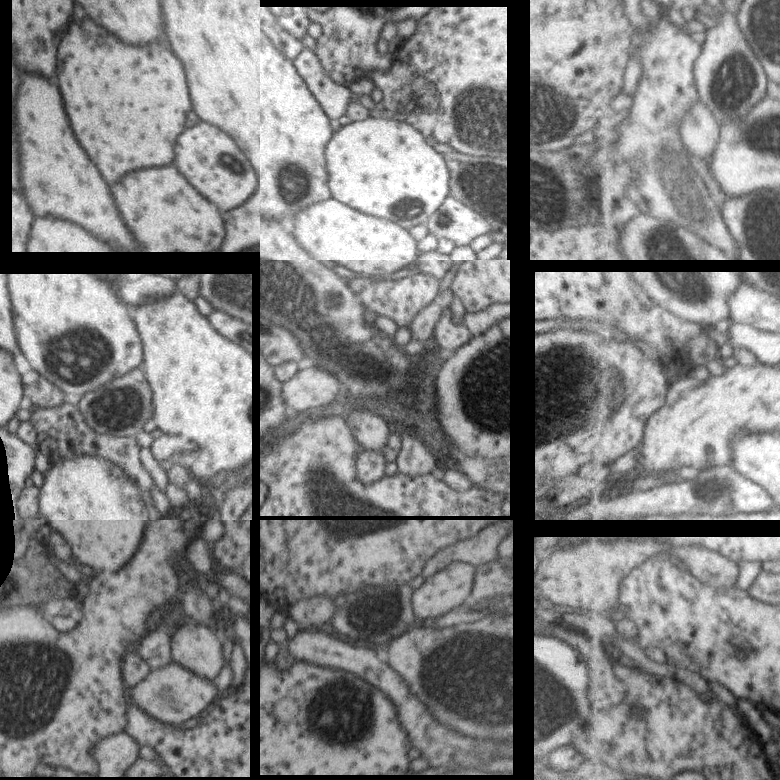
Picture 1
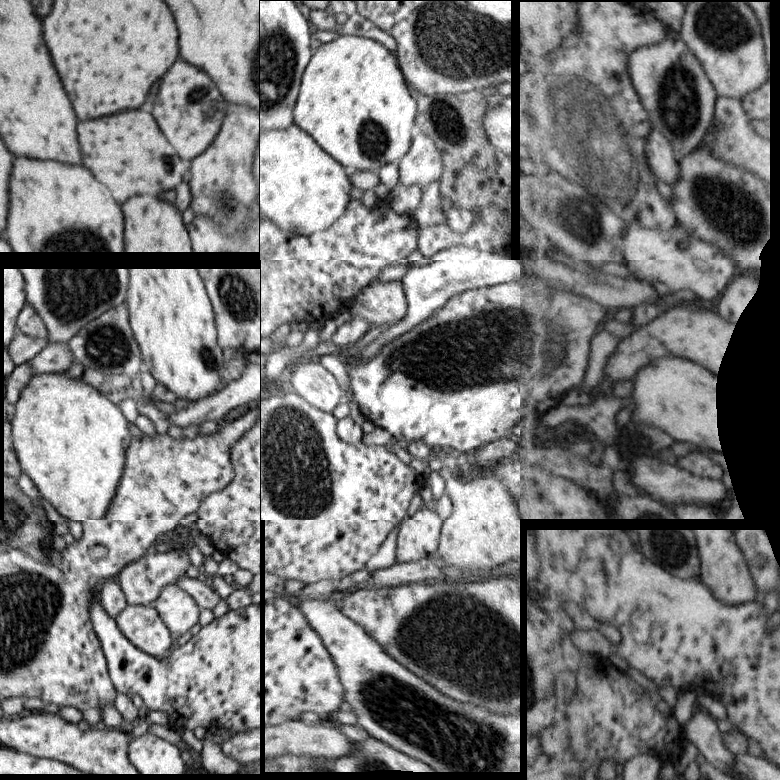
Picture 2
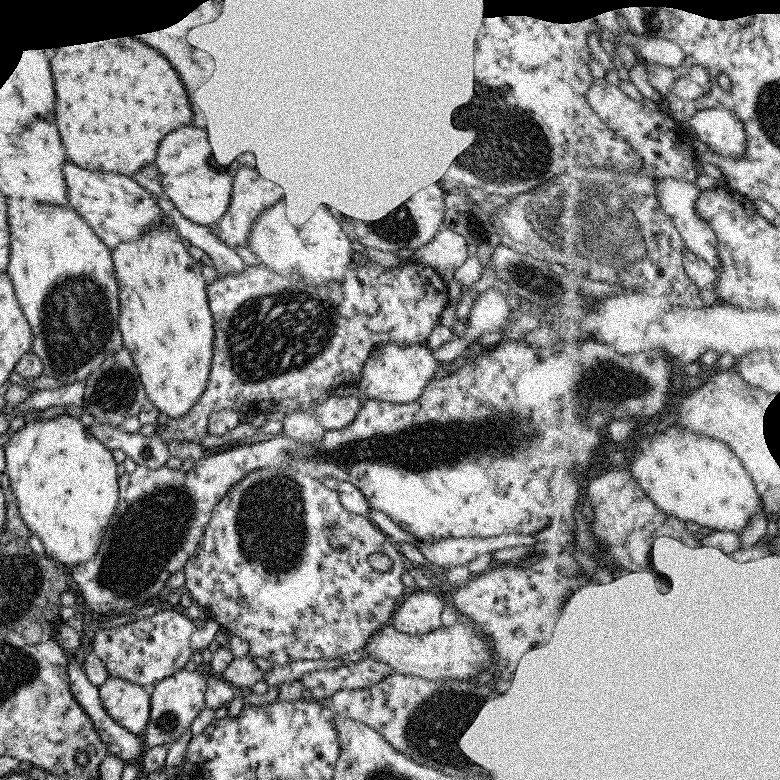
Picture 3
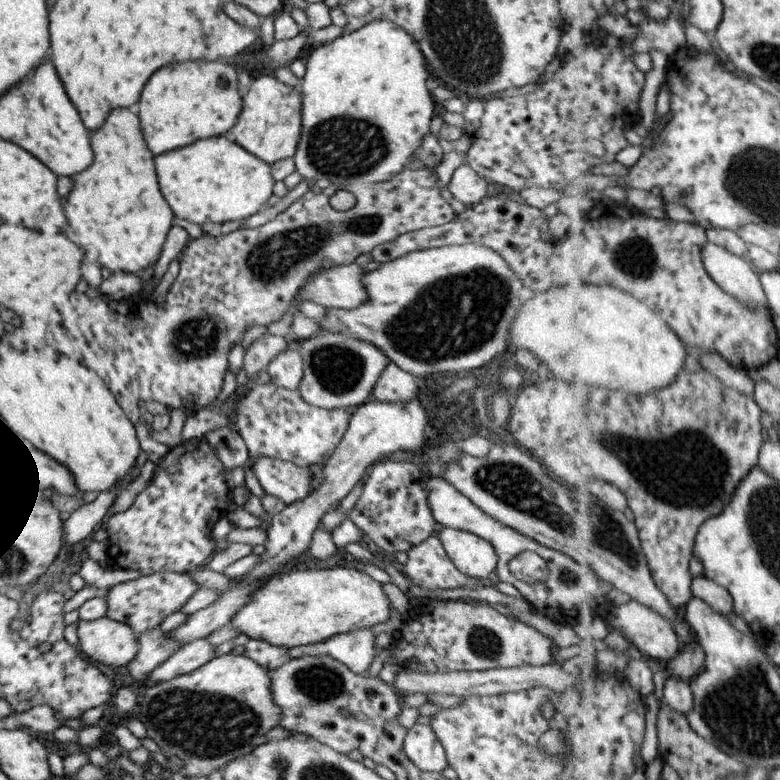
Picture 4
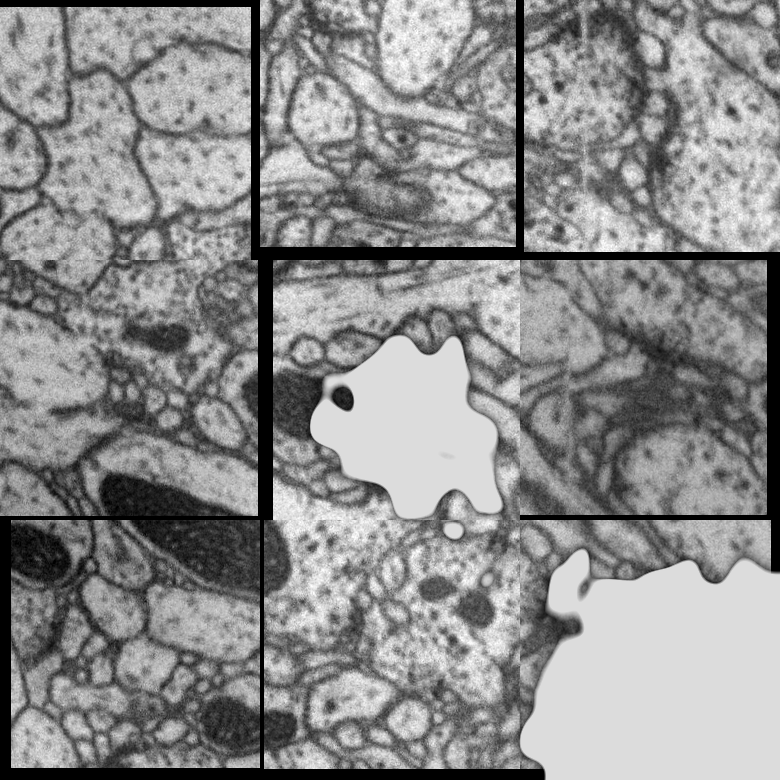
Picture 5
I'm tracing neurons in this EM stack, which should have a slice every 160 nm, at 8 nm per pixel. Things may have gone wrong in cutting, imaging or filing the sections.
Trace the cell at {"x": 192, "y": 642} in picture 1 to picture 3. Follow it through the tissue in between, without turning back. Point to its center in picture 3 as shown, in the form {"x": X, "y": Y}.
{"x": 176, "y": 701}

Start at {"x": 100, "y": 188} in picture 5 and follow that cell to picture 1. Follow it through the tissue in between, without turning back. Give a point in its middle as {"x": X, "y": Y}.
{"x": 207, "y": 389}

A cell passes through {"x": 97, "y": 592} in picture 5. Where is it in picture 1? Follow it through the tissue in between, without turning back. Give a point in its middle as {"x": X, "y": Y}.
{"x": 172, "y": 695}

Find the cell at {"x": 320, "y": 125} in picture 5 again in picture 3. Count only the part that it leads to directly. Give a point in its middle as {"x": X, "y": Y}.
{"x": 254, "y": 192}

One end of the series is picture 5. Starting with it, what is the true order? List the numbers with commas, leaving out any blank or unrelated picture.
5, 4, 3, 2, 1

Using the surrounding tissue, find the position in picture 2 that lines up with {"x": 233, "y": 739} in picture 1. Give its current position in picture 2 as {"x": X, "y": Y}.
{"x": 196, "y": 671}

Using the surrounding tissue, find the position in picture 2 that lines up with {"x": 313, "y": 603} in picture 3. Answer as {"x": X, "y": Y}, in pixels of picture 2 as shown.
{"x": 327, "y": 524}

